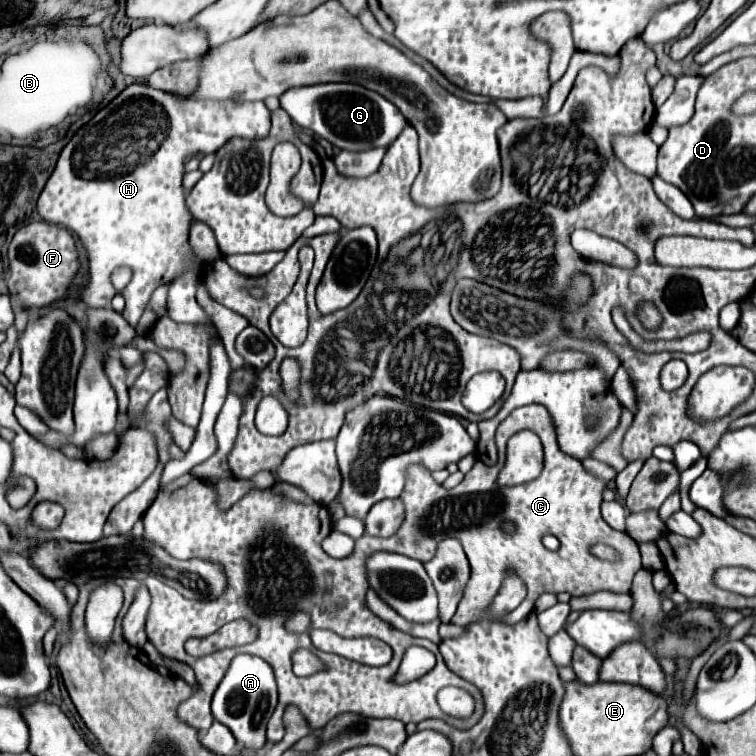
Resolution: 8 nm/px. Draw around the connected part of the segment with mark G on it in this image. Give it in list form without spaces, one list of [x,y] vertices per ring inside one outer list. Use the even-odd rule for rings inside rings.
[[[317,84],[307,88],[291,88],[279,100],[281,108],[297,126],[315,132],[341,150],[351,152],[389,146],[407,124],[397,106],[359,84]]]

